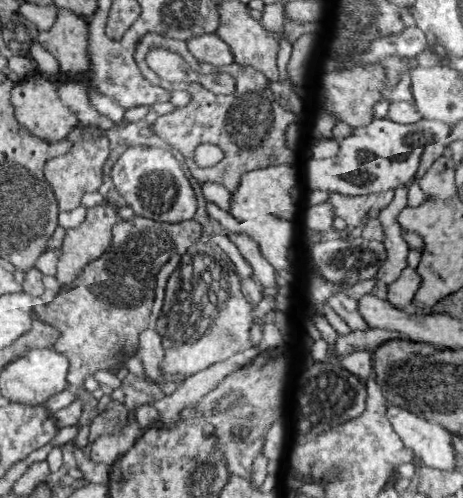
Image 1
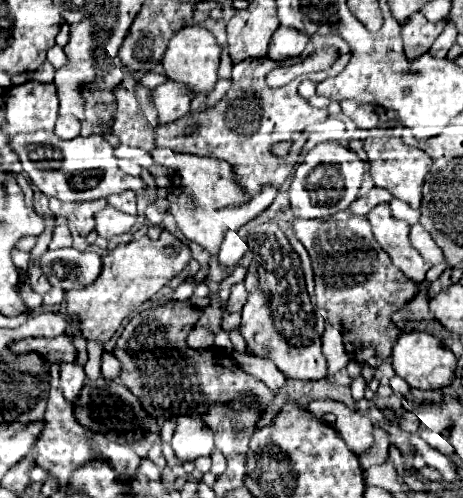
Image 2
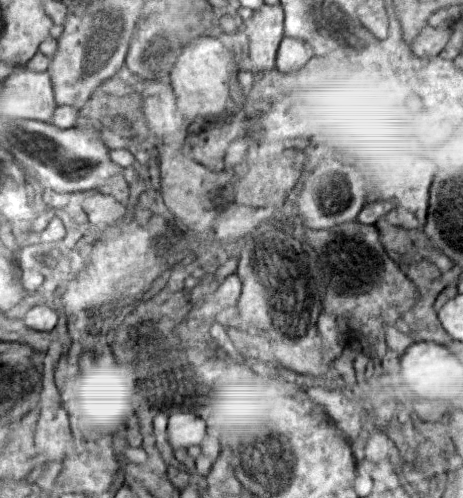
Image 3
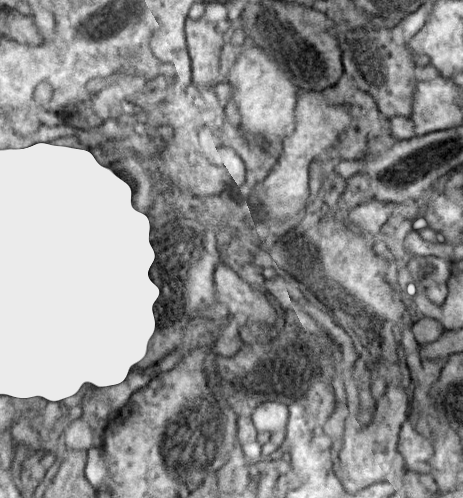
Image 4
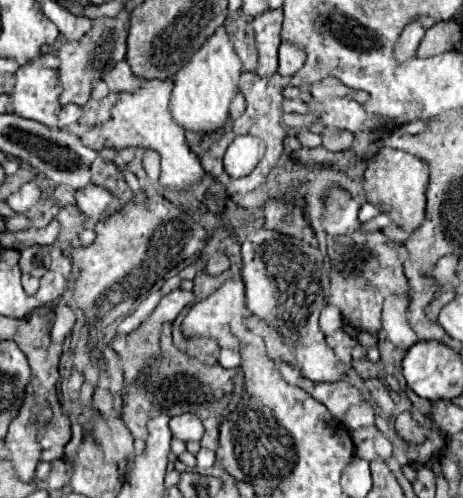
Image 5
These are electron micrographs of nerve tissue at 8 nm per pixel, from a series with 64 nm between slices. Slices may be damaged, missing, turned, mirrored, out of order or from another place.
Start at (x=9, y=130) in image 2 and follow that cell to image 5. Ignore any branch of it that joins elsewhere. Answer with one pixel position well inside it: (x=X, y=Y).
(x=37, y=97)

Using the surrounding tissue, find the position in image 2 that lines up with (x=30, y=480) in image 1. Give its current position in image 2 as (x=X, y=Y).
(x=441, y=483)

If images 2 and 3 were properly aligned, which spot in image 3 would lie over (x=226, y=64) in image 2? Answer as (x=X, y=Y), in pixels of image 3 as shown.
(x=233, y=73)

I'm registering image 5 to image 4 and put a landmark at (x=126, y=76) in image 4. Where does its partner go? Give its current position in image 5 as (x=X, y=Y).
(x=330, y=87)

